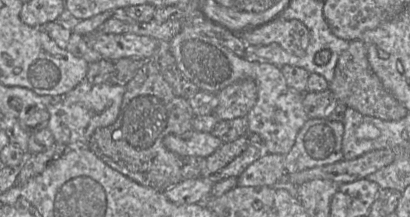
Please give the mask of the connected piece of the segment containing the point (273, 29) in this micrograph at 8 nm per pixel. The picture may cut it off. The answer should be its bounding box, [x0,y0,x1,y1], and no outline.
[240,19,310,57]

